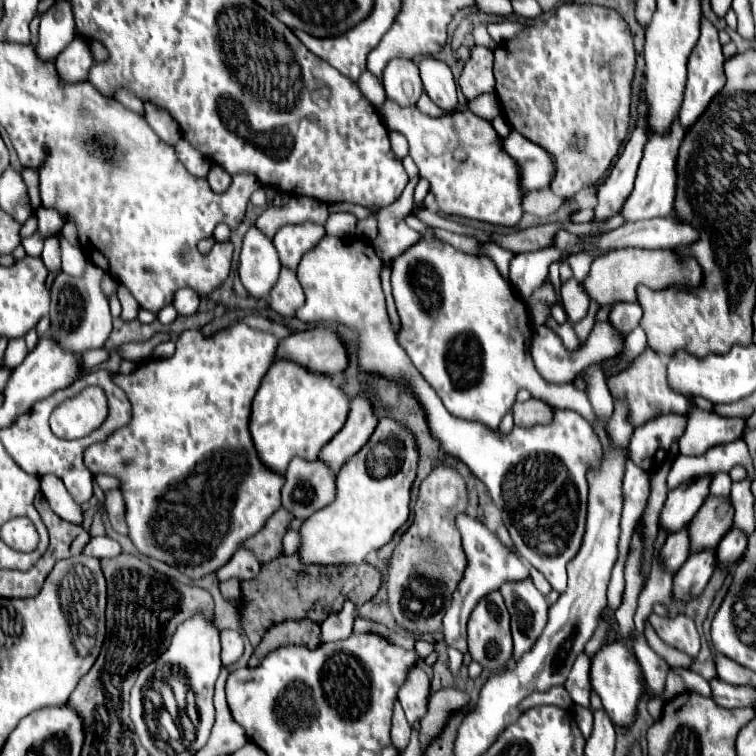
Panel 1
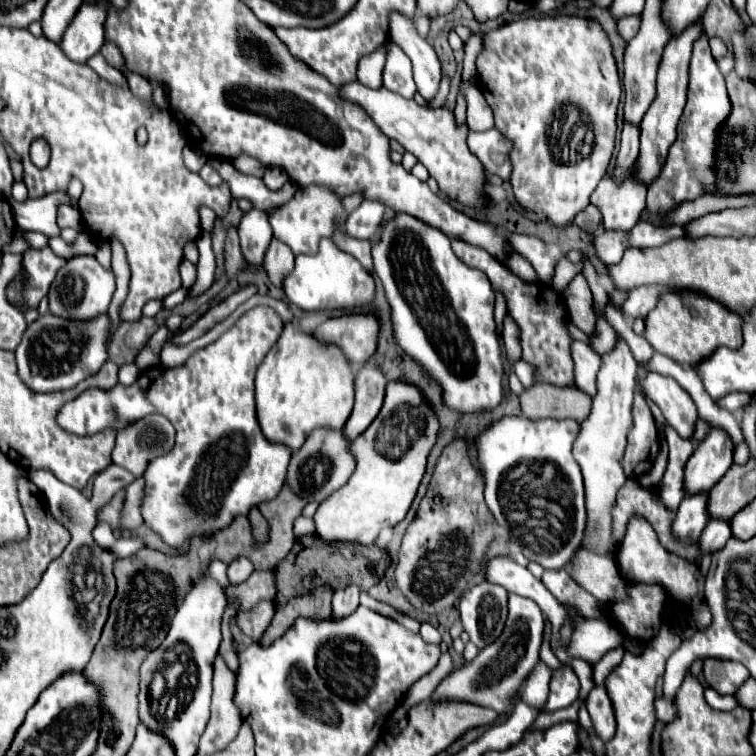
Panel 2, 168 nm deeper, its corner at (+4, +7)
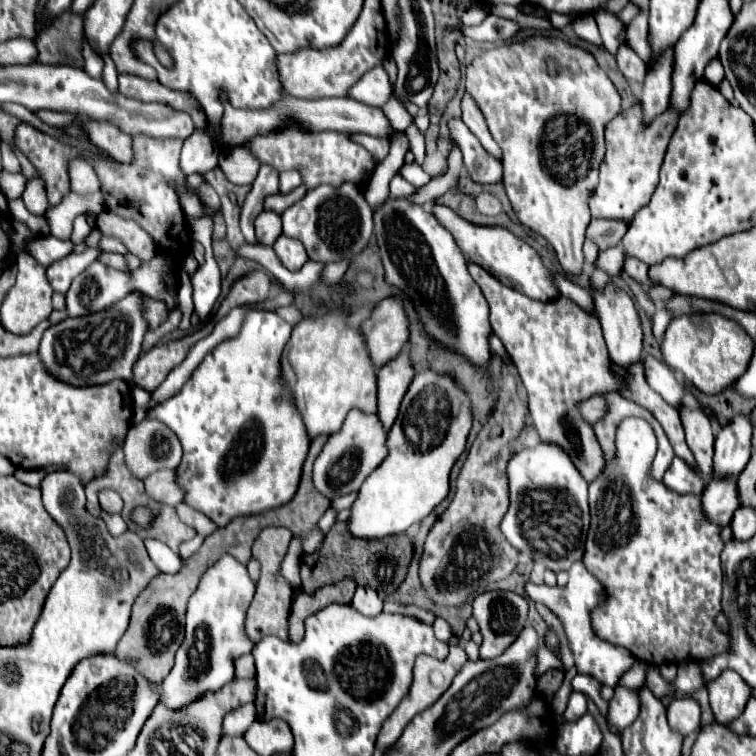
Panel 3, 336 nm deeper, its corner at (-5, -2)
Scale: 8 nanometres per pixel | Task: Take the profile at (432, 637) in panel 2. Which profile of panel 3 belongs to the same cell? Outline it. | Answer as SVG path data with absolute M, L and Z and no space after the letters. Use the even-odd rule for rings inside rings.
M436 618L436 622L434 622L434 632L436 632L436 638L442 640L442 642L448 642L448 640L454 636L450 624L448 624L444 618Z

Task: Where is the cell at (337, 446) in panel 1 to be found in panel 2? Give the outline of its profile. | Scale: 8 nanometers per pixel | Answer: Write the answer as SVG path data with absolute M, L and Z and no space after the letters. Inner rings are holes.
M367 361L363 369L355 375L355 407L343 427L345 437L349 437L349 441L357 439L371 425L383 405L383 397L385 377L373 361Z

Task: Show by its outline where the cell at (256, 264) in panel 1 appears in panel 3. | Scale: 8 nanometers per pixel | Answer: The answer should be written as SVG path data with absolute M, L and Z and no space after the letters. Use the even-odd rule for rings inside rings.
M262 210L254 222L256 226L256 238L260 244L272 246L274 240L282 234L282 220L280 214L272 212L272 210Z

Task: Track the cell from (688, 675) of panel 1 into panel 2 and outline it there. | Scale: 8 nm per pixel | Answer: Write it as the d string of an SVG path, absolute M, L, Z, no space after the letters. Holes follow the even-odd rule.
M705 689L705 697L707 697L707 703L713 707L713 709L719 709L719 711L731 711L737 707L737 701L733 695L721 695L717 693L715 689Z

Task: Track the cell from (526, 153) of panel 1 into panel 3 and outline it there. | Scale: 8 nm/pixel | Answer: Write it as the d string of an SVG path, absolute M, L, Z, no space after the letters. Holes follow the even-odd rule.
M460 118L448 120L450 140L462 152L462 162L470 174L470 178L478 184L502 182L502 162L492 158L478 142L478 138L466 128Z

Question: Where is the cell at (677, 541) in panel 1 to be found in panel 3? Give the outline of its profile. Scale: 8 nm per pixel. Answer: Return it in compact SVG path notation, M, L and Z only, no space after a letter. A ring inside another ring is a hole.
M712 478L702 494L702 508L718 526L730 524L734 510L738 510L738 486L734 486L734 478Z

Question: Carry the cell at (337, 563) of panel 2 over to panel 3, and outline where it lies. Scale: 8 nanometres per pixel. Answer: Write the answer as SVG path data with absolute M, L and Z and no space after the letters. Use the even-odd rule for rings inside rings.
M338 522L334 524L320 552L312 556L304 556L300 560L302 590L306 594L312 594L326 584L336 584L342 578L354 578L358 586L372 586L380 594L392 594L406 578L412 554L414 554L414 546L408 536L390 536L382 540L366 540L366 538L360 540L348 532L348 522Z

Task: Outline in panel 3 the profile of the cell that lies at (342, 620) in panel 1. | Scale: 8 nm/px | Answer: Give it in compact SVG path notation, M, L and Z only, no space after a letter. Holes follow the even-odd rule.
M358 586L356 594L352 598L352 606L360 610L364 616L378 616L382 612L384 600L378 596L378 592L370 586Z

